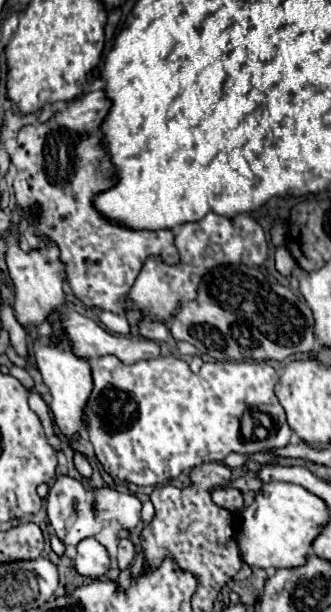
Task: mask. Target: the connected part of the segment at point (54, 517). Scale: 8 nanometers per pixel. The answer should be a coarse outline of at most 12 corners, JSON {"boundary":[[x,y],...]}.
{"boundary":[[58,477],[48,521],[64,545],[110,521],[132,531],[142,501],[106,485]]}

